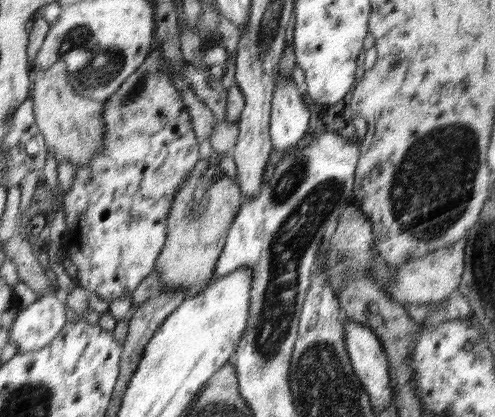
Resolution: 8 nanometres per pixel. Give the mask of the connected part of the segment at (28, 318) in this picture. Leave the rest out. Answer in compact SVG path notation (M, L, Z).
M56 294L40 296L36 302L21 305L11 324L7 342L16 342L18 353L38 351L56 339L64 327L66 306L56 300Z

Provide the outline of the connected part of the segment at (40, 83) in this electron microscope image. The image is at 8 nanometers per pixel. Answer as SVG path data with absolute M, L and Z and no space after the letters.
M64 61L53 64L44 72L34 72L36 82L32 90L32 101L35 102L35 122L39 131L47 138L48 152L53 153L59 163L69 160L74 166L81 167L98 157L104 144L104 102L94 97L86 99L72 90L71 82L66 78Z

